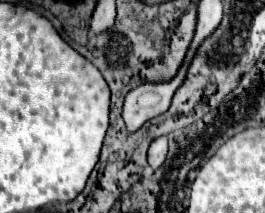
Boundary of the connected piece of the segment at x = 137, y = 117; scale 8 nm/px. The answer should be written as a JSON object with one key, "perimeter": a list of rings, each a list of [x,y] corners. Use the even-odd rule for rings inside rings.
{"perimeter":[[[182,62],[182,68],[178,68],[178,72],[172,80],[168,80],[168,82],[146,82],[146,84],[140,84],[138,88],[130,90],[126,94],[124,112],[122,112],[128,130],[134,132],[136,128],[140,128],[150,118],[164,114],[170,106],[170,100],[172,100],[176,88],[182,84],[184,76],[186,74],[184,74],[184,62]]]}

